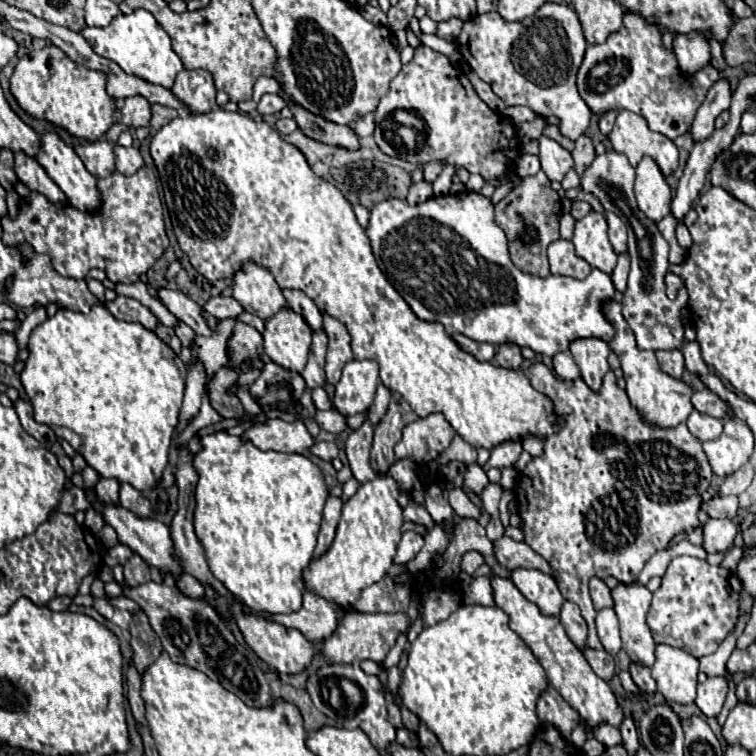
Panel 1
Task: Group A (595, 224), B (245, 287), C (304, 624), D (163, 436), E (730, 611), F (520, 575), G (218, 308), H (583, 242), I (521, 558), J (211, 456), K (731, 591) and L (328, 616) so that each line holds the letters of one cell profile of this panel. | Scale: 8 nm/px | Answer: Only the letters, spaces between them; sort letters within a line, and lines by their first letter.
A H
B
C L
D
E K
F
G
I
J

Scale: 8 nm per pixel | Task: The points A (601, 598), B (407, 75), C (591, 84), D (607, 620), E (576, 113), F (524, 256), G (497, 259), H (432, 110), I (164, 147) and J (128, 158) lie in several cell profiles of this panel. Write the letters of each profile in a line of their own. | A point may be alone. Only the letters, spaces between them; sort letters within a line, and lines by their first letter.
A
B H
C
D
E
F
G
I
J

